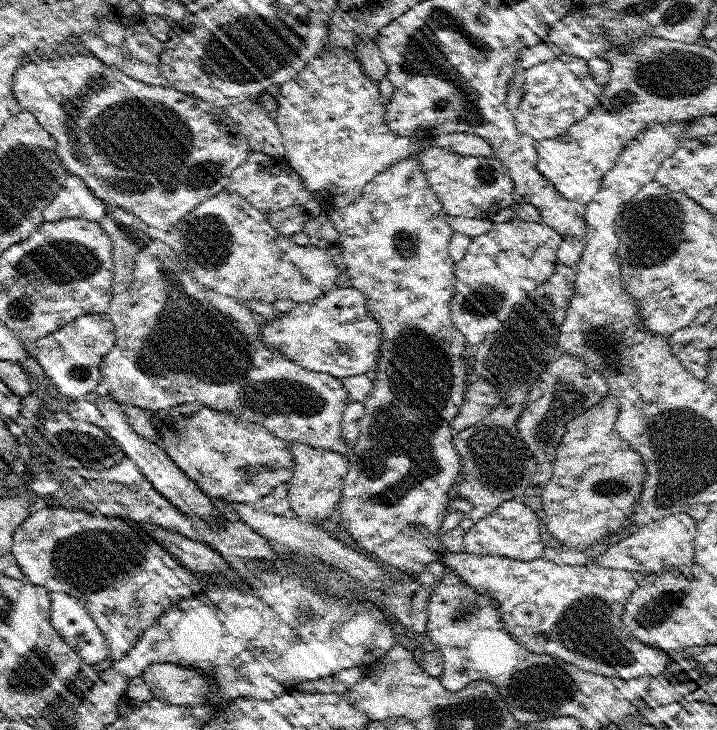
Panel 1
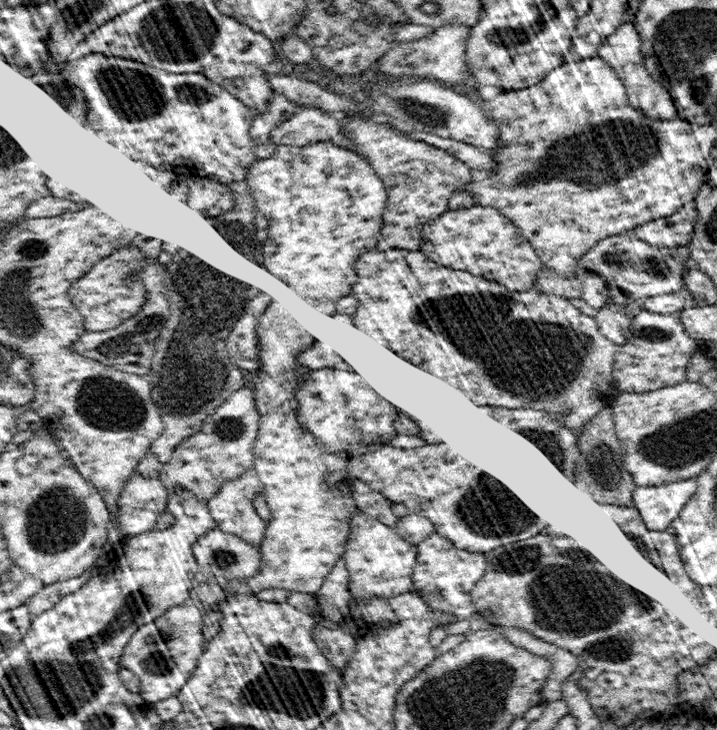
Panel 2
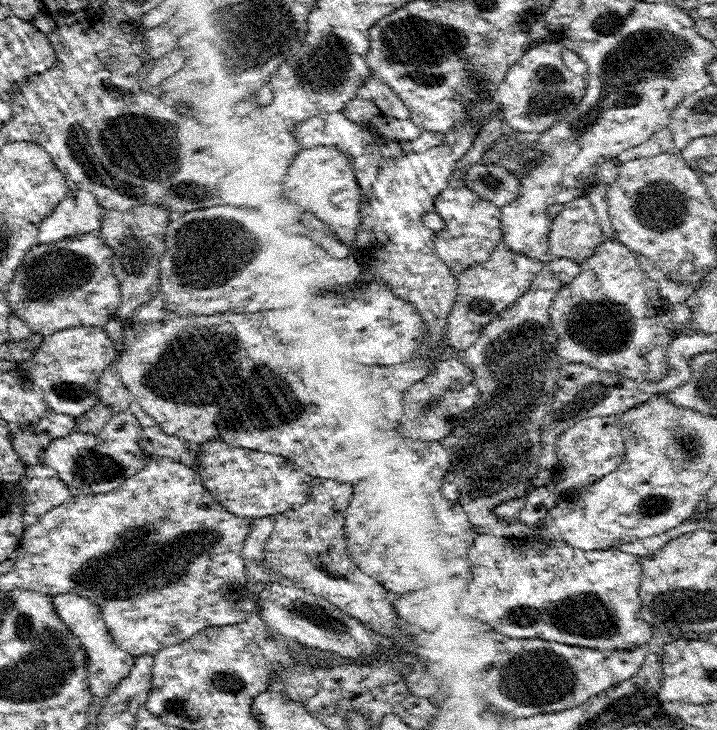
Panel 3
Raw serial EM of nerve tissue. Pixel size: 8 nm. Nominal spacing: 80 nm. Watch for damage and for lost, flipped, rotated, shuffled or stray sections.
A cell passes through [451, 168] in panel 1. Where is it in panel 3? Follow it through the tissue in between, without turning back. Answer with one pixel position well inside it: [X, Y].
[500, 187]

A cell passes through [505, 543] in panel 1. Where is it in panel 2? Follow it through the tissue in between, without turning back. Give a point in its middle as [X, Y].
[205, 198]

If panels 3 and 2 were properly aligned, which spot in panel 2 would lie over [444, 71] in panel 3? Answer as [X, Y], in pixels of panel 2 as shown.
[268, 663]

